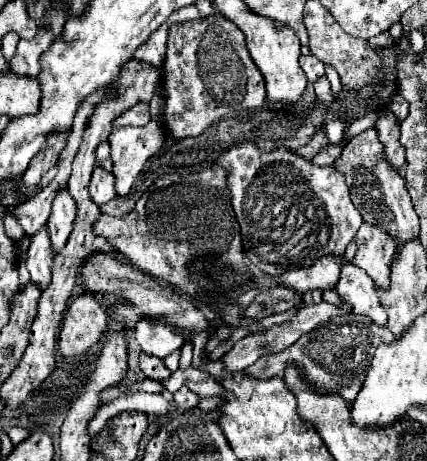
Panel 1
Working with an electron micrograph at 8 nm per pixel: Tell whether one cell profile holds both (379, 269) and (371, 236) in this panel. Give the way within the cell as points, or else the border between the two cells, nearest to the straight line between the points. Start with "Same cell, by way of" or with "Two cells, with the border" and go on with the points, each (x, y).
Same cell, by way of (372, 251)

